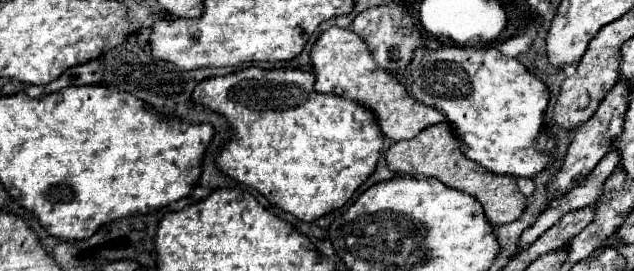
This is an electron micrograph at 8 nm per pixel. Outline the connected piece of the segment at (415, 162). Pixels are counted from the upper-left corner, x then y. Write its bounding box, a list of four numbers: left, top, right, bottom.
[386,123,526,225]

